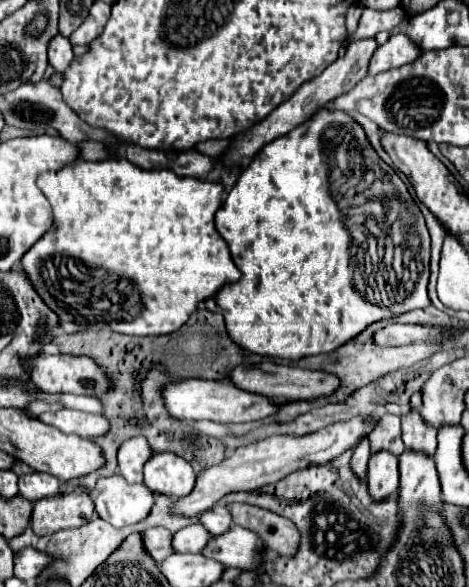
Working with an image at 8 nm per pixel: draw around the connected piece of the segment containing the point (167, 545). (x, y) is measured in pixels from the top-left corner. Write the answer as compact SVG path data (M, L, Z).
M152 527L142 533L142 537L146 539L146 551L150 551L154 561L162 563L166 557L170 557L174 553L172 535L174 535L172 531L162 529L162 527Z

